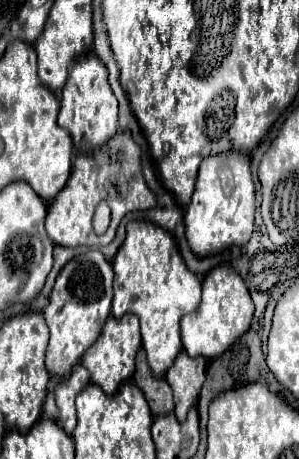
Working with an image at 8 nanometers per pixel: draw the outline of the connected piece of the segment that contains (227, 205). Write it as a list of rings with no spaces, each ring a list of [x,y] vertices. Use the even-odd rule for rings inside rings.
[[[227,151],[203,159],[193,199],[185,209],[187,241],[193,253],[199,257],[207,257],[231,245],[247,243],[253,231],[253,219],[255,183],[249,171],[249,155],[243,155],[241,151]],[[233,167],[239,167],[239,171]]]

